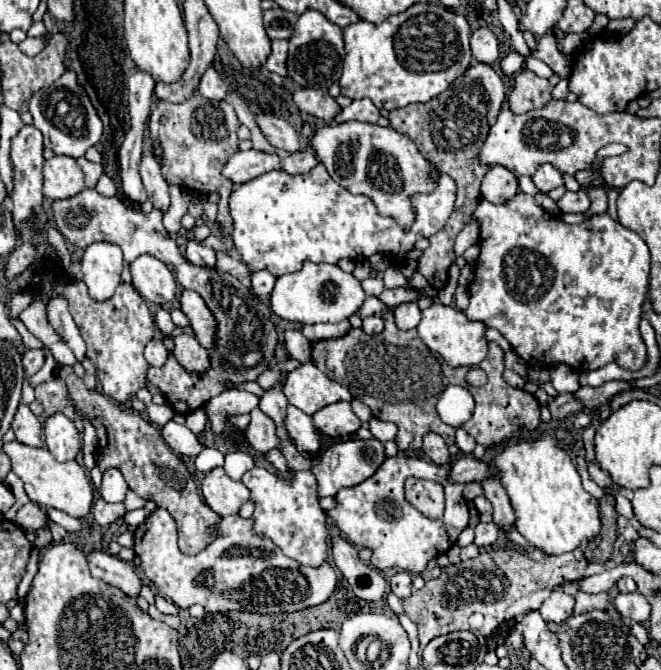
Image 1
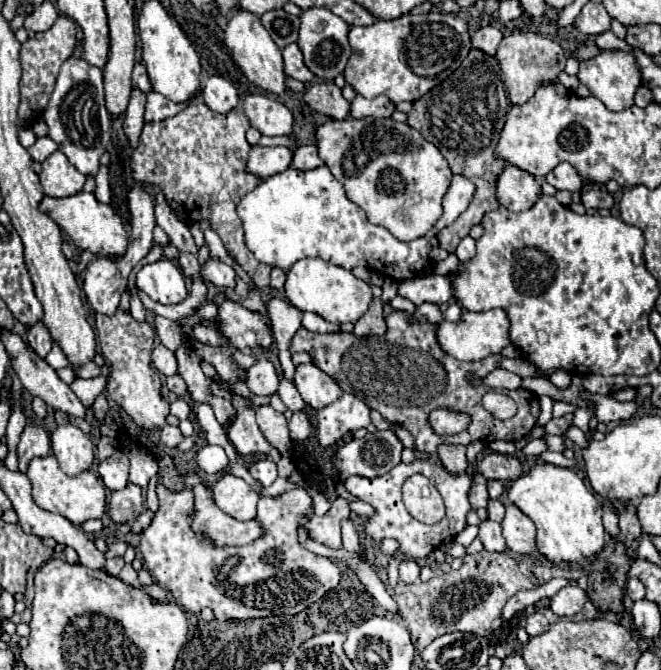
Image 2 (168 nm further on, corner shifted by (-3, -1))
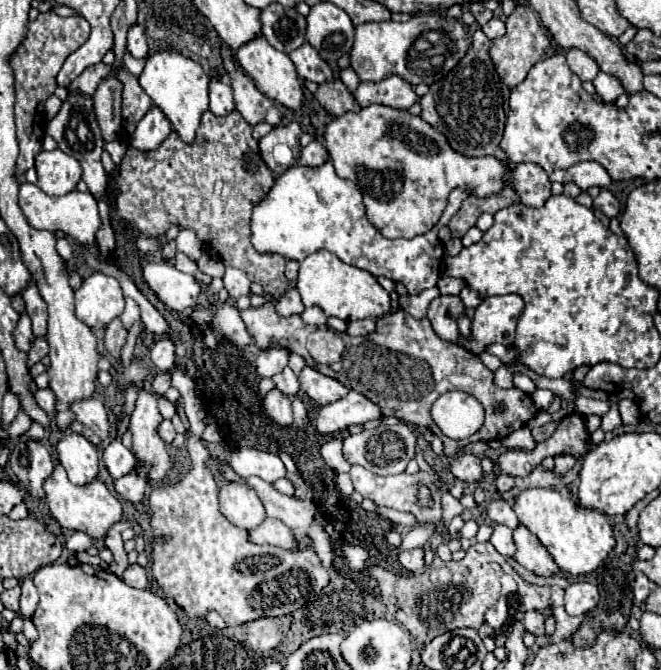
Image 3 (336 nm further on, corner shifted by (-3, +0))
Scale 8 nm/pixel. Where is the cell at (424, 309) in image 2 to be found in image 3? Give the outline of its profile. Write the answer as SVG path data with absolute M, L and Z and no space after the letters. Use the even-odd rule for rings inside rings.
M438 296L436 300L430 302L428 308L428 320L432 322L434 332L440 338L446 338L448 342L458 340L458 316L464 314L464 304L460 302L458 296Z

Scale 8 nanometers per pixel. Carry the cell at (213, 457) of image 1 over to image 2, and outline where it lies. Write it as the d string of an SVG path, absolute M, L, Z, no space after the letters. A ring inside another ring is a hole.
M202 447L198 451L198 465L204 473L220 473L228 465L228 457L224 455L222 447Z

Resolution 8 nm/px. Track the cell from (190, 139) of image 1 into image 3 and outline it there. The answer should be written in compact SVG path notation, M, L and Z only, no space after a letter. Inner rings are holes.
M210 110L202 114L200 126L196 130L196 138L192 144L182 142L178 132L170 132L170 136L150 152L128 148L126 156L120 162L120 172L116 178L116 186L120 192L126 188L134 198L126 198L118 194L116 206L120 218L130 222L136 230L146 236L160 236L164 234L170 224L180 224L180 228L190 228L198 234L198 238L208 246L208 252L220 256L226 266L240 268L248 274L252 282L258 282L266 294L278 298L286 292L288 282L284 278L284 264L282 256L272 254L258 254L250 244L250 214L252 206L272 188L274 176L270 168L262 162L258 152L258 142L252 138L252 126L240 116L240 112L230 112L228 116L214 116Z

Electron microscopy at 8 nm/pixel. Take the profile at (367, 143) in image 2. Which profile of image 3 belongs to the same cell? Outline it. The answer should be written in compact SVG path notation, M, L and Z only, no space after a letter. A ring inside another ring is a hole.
M372 104L362 108L360 112L346 112L344 116L332 120L326 126L324 146L330 154L336 174L340 178L352 180L358 190L362 190L366 216L370 224L386 238L414 238L432 230L446 208L448 194L458 186L466 186L466 190L476 196L496 194L504 186L504 166L500 160L492 156L468 158L454 152L442 134L438 134L420 116L412 116L406 110L394 110L388 106Z

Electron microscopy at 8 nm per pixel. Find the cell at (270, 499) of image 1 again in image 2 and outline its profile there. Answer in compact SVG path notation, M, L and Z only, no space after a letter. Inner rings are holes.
M260 459L260 461L250 463L250 465L248 465L248 471L250 471L250 475L252 475L256 481L260 481L264 487L272 485L272 483L276 481L276 477L278 477L278 473L276 473L276 463L274 463L274 461L268 461L268 459Z

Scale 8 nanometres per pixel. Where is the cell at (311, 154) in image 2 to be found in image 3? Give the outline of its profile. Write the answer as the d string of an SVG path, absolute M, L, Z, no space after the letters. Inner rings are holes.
M314 140L306 148L302 148L302 154L300 154L302 166L322 166L326 160L328 160L328 152L320 140Z

